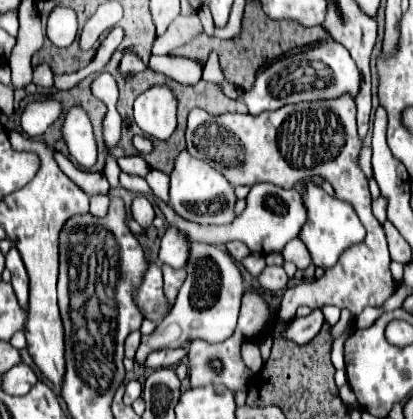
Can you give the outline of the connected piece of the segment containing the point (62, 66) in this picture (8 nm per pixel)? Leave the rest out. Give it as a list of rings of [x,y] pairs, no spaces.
[[[46,40],[42,52],[32,58],[32,66],[48,64],[54,74],[68,74],[76,66],[76,54],[74,54],[76,48],[78,48],[78,40],[68,48],[58,48],[50,40]]]

